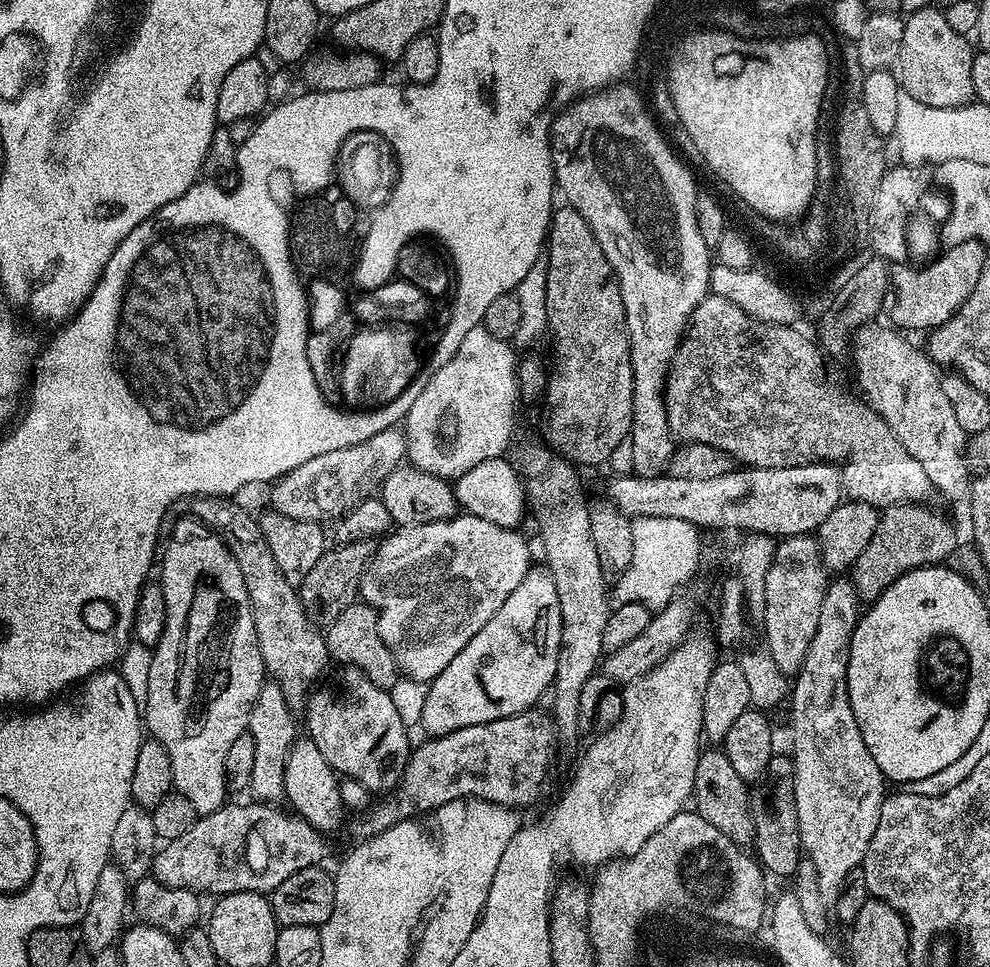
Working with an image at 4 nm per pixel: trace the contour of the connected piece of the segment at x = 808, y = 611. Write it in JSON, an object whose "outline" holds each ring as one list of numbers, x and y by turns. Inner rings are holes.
{"outline":[[810,534,789,536,776,544,773,560,762,585,766,651,787,676,800,671,821,617,821,606,830,583,821,558,820,543]]}

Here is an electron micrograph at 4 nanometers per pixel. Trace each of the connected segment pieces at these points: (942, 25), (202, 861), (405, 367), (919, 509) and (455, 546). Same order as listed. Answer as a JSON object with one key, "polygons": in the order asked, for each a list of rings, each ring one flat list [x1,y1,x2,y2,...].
{"polygons":[[[936,6,924,7,916,12,907,13,902,30,900,49,894,61,894,73,903,95,918,98,926,106,939,108,963,108,973,99,972,83,970,82,970,62,974,48,968,45,969,37,963,32,954,30,950,22,946,22,943,11]],[[232,802,225,803,224,807,214,810,210,814,200,816,194,826,190,826,190,830,186,830,186,834,182,834,182,838,174,838,167,841,157,851,155,860,152,861,152,872,155,873,159,879,164,883,173,885,178,888,191,888,197,894,205,894,209,892,212,898,219,898,224,896,227,892,262,892,271,894,275,888,282,886,282,882,286,882,286,878,290,878,290,874,298,874,298,870,306,870,313,866,319,865,320,860,328,852,328,844,325,833,320,829,314,827,309,820,304,819,303,816,297,815,295,811,287,810,283,812,280,806,272,802,251,802,252,804,232,804]],[[393,321,363,327,348,340,338,364,338,375,341,399,346,404,348,402,349,407,379,406,396,398,412,380,417,379,420,358,418,356,418,334,415,330,417,329,411,323]],[[897,502,881,511,874,538,870,538,866,550,862,550,850,569,850,579,861,601,877,600,895,580,910,570,940,566,951,557,958,543,956,532,942,513,928,506,924,502]],[[457,514,451,520,401,527,383,541,384,545,377,547,376,555,364,569,359,595,363,603,376,609,376,625,380,627,382,642,386,642,405,677,430,682,442,674,462,646,498,614,498,606,518,590,522,578,526,578,534,564,527,542,518,533,480,517]]]}

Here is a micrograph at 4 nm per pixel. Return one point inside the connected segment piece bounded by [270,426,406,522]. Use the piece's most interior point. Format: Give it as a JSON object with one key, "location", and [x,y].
{"location":[325,488]}

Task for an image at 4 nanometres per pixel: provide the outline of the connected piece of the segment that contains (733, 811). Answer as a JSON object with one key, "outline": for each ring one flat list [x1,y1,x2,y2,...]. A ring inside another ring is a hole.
{"outline":[[708,746,701,751,696,763,694,774,694,786,692,787,691,799,694,801,694,811,710,826,718,826,741,846,752,844,752,814,750,811,750,788,738,773,730,758,726,758,723,747],[696,800,696,804,695,804]]}

